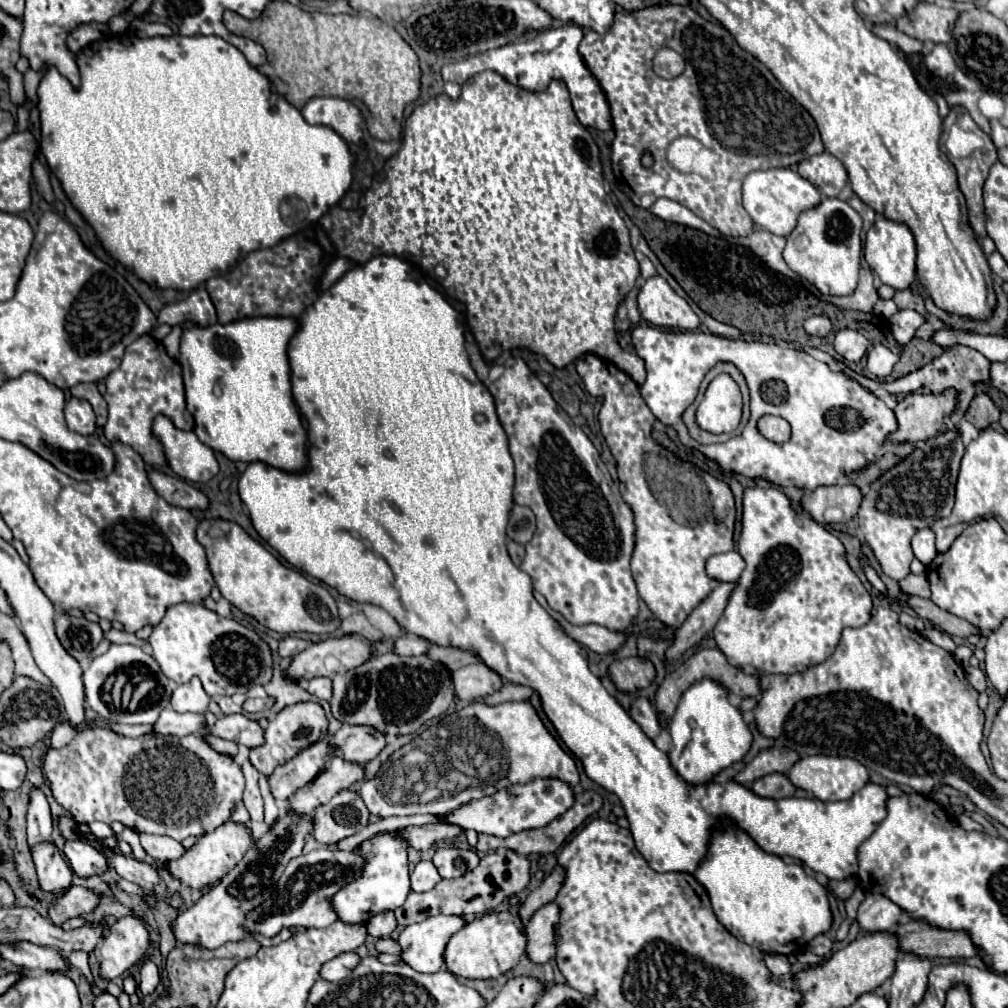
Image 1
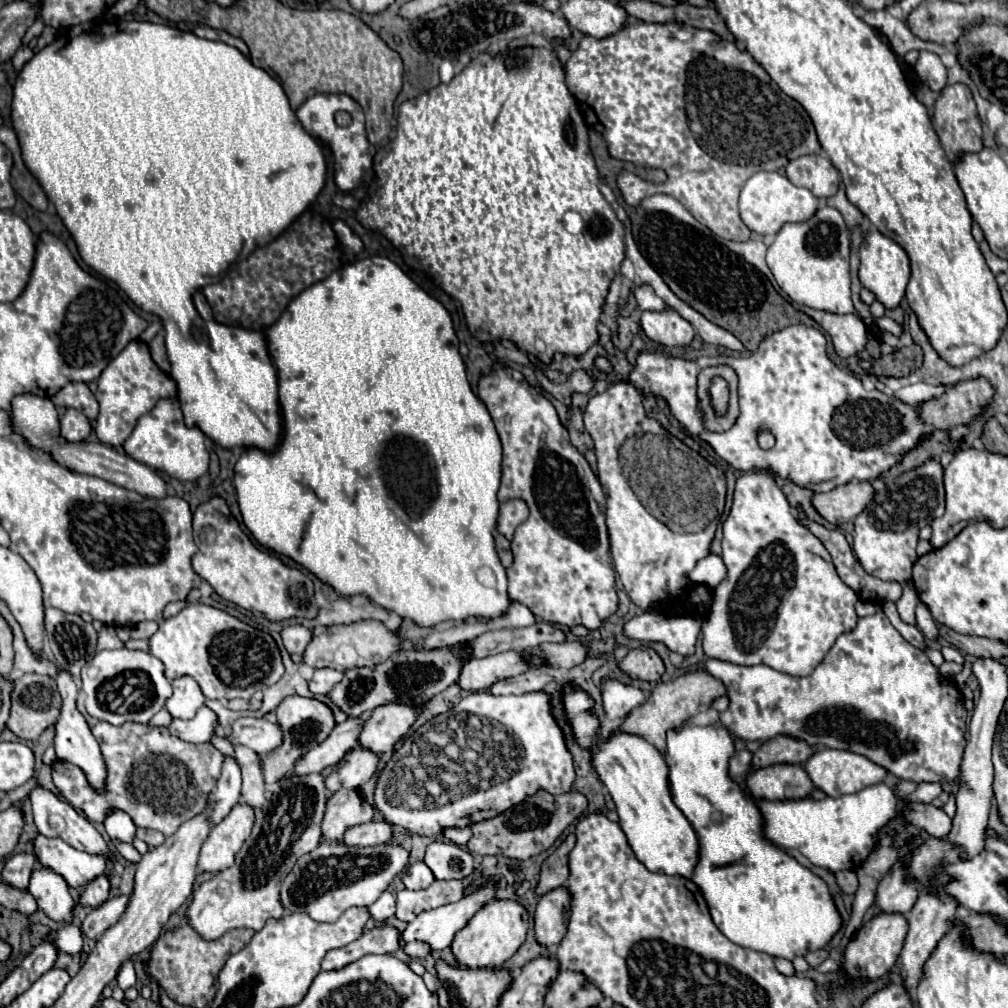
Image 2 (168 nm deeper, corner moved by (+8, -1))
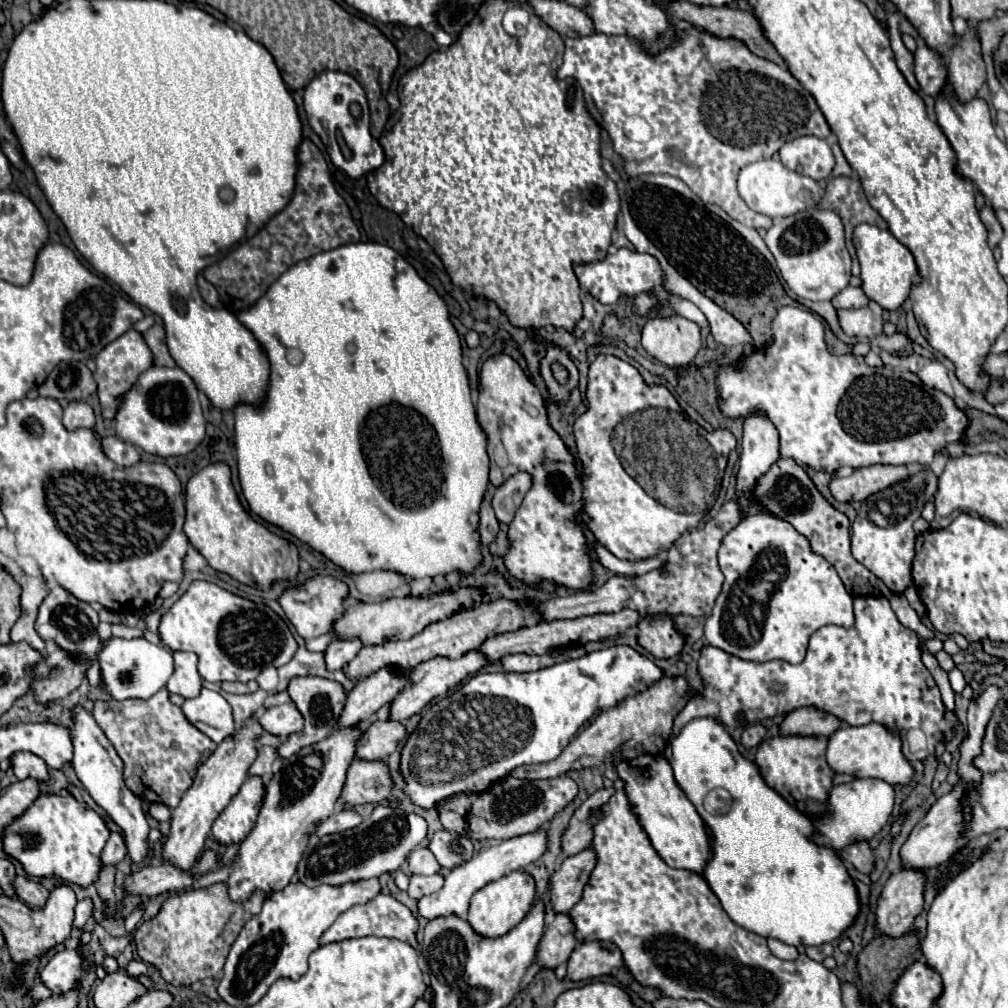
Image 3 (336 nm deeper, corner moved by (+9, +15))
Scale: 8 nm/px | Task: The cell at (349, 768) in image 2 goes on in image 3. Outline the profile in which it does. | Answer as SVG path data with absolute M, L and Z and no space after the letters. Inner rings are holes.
M377 720L359 738L355 758L357 760L385 760L403 738L405 738L405 726L401 722Z

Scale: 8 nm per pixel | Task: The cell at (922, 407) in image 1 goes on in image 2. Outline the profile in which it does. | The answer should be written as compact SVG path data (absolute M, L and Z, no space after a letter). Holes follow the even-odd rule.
M986 378L954 384L948 392L922 404L922 420L940 430L970 424L992 402L994 388Z

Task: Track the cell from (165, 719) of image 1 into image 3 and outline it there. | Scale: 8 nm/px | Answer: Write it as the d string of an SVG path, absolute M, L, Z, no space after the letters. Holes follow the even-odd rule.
M203 688L197 698L185 700L181 710L195 728L199 728L217 744L221 744L229 736L235 736L237 732L231 706L219 692Z

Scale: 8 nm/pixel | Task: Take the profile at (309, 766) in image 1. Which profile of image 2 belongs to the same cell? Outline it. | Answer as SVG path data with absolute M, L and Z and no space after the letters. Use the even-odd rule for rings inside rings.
M362 716L356 718L348 718L342 724L336 724L336 728L332 730L332 734L324 740L324 744L320 744L318 748L314 748L312 752L308 752L306 756L302 756L302 760L296 764L294 774L312 774L312 772L324 772L330 766L336 766L352 748L358 746L358 736L362 732Z

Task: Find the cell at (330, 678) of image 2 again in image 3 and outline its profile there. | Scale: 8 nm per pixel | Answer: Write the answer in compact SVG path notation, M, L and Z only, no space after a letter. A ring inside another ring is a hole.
M333 640L325 650L325 664L327 670L341 670L345 664L361 650L361 642L345 642L345 640Z

